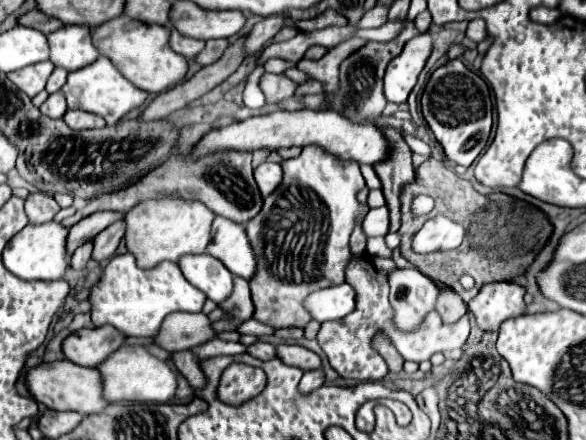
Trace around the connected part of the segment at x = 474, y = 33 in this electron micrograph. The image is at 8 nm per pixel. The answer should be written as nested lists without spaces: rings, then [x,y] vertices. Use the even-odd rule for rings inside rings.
[[[472,19],[470,23],[468,23],[468,29],[466,29],[466,37],[470,39],[470,41],[474,41],[474,43],[480,43],[482,39],[486,39],[486,23],[484,23],[484,19]]]

